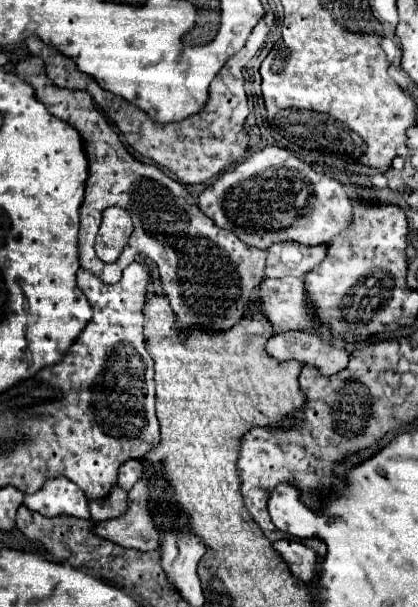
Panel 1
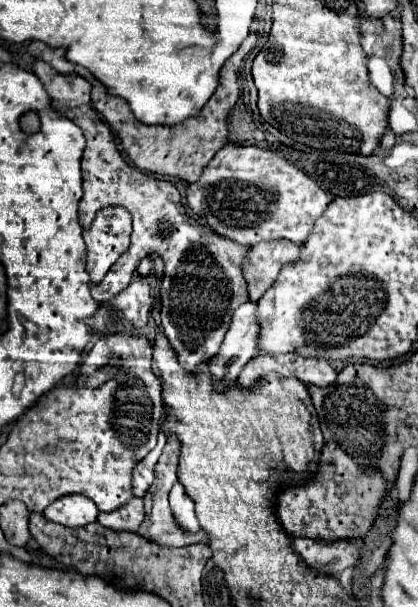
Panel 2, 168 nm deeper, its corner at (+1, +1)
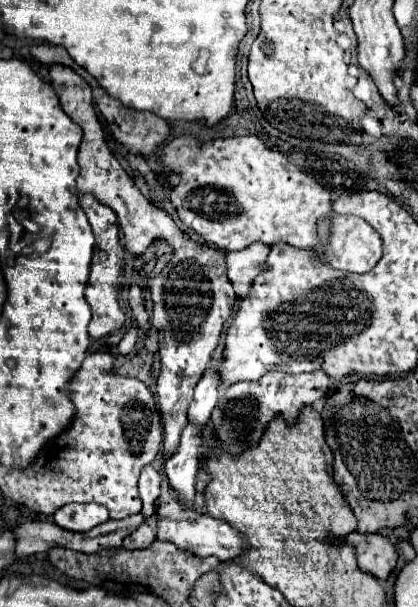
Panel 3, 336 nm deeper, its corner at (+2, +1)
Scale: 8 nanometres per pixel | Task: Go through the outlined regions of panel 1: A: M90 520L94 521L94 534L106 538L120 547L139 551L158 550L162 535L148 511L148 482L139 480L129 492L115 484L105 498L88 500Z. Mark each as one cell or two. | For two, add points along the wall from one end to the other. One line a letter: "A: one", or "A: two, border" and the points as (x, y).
A: two, border (127, 492), (126, 507), (119, 516), (94, 522)

